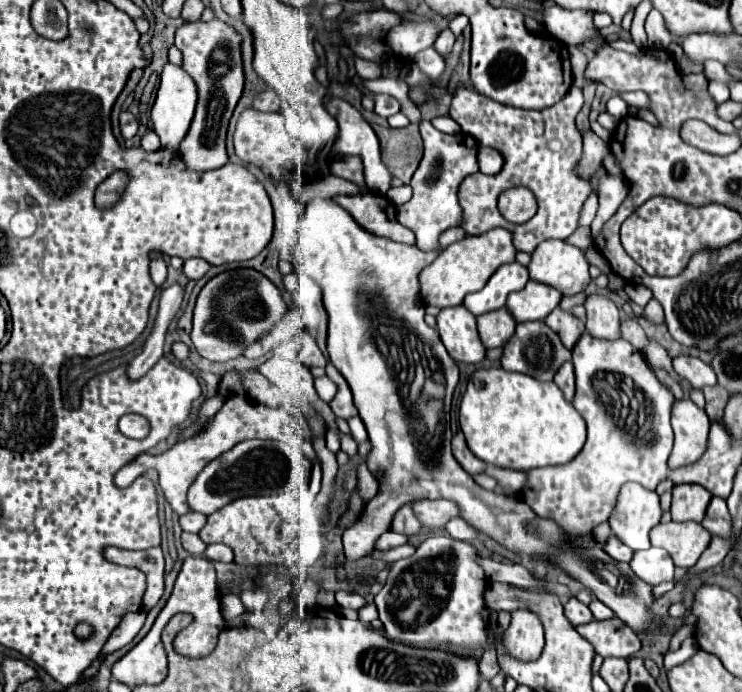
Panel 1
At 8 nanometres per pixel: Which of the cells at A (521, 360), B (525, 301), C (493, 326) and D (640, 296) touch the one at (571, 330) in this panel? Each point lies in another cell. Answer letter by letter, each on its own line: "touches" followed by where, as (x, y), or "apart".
A: touches (556, 334)
B: touches (551, 311)
C: apart
D: apart

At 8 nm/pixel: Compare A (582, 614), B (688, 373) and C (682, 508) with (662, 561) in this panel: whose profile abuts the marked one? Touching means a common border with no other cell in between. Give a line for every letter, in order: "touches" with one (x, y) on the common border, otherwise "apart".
A: apart
B: apart
C: apart

